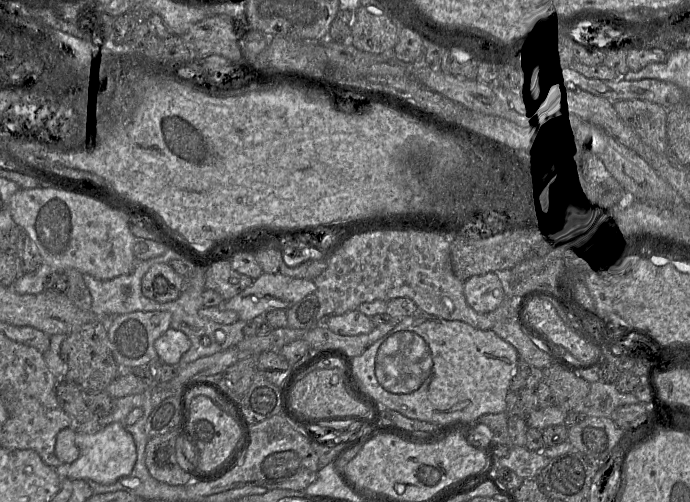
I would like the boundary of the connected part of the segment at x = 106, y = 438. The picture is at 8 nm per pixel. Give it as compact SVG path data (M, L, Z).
M111 423L95 433L77 431L75 442L80 456L70 465L66 465L66 475L71 480L93 480L101 484L112 484L129 476L135 466L137 451L134 439L120 423Z

